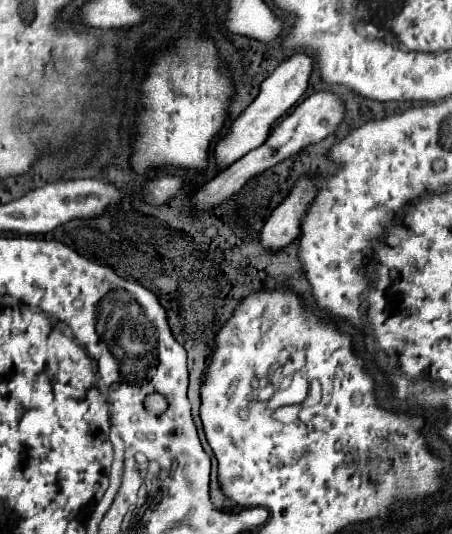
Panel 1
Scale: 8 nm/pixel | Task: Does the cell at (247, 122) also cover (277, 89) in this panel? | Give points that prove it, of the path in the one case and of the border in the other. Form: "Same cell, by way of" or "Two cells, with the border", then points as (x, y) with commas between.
Same cell, by way of (258, 105)

